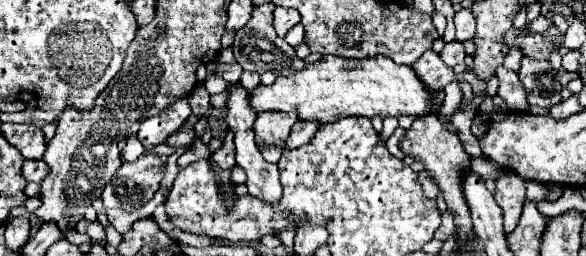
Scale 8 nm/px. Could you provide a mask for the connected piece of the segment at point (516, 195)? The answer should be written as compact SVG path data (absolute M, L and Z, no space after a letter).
M504 173L500 179L496 179L496 193L494 199L504 211L504 231L510 233L522 213L524 205L524 181L516 173Z

